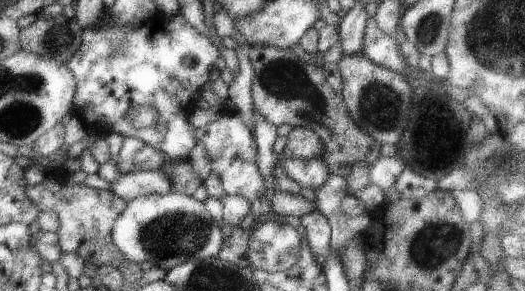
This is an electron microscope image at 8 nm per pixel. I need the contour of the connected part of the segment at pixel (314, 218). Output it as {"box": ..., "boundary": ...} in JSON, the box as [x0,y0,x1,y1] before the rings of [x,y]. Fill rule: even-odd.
{"box":[303,210,331,266],"boundary":[[[318,210],[305,213],[303,224],[310,242],[310,250],[316,262],[322,266],[330,252],[331,226],[328,219]]]}

